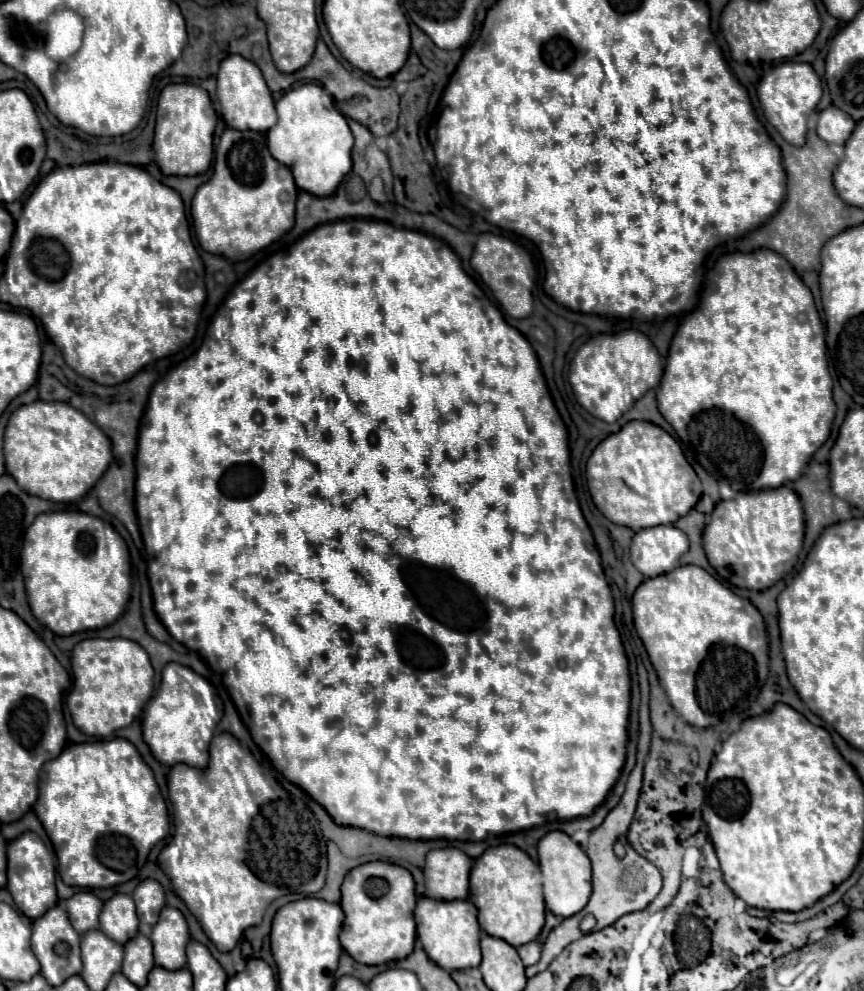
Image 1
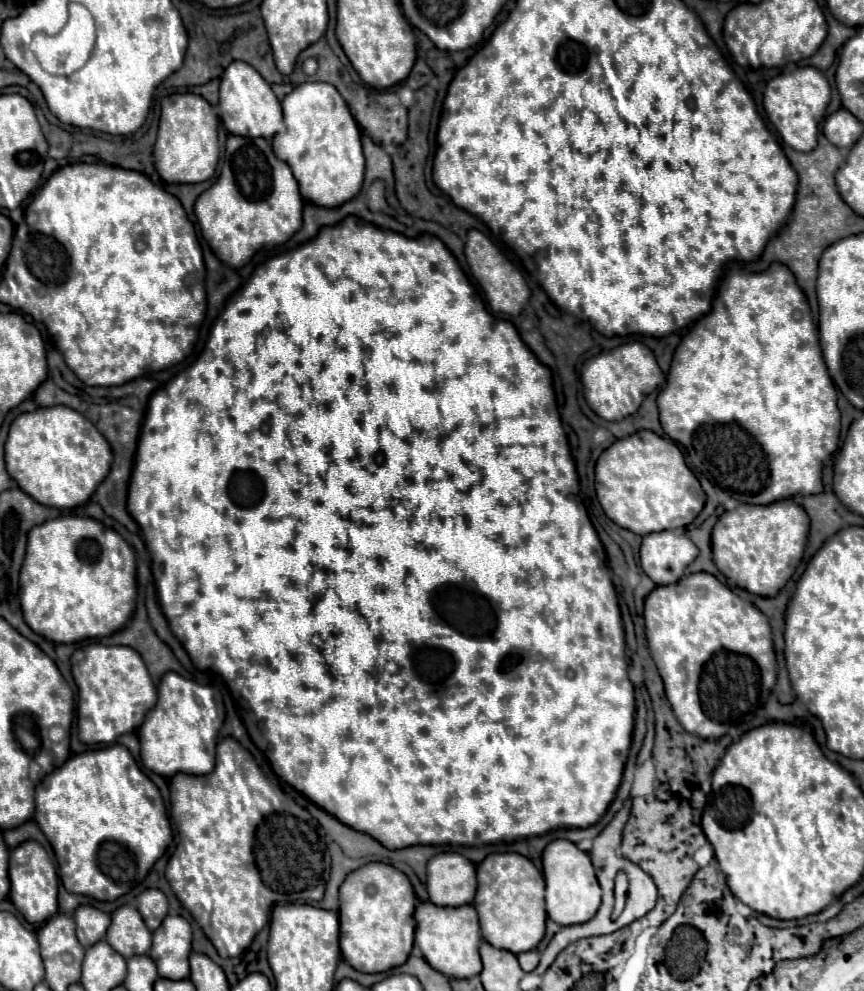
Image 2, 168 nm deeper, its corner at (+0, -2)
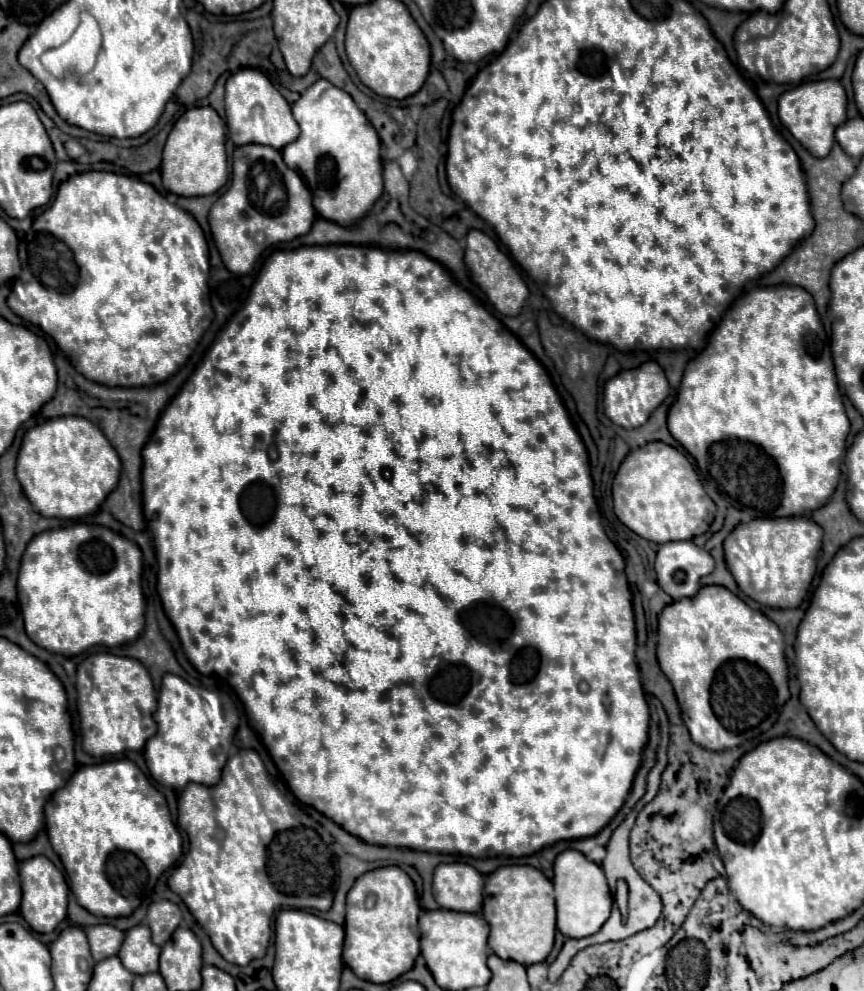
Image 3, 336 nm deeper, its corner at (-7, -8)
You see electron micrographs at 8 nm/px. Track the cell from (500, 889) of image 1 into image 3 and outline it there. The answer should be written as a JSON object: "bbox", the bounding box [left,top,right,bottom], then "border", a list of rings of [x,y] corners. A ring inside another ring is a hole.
{"bbox":[483,866,555,966],"border":[[[501,866],[485,880],[485,904],[483,904],[483,918],[489,922],[489,948],[503,960],[513,960],[523,966],[531,966],[543,962],[555,940],[555,896],[553,884],[533,866]]]}

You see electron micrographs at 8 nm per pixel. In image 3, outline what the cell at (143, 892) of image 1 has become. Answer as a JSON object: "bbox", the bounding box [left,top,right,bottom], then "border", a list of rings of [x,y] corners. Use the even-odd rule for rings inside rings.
{"bbox":[145,900,181,946],"border":[[[169,900],[153,902],[149,906],[147,918],[145,918],[145,924],[151,928],[153,942],[157,946],[163,946],[171,938],[171,934],[179,926],[179,922],[181,922],[181,910],[177,904],[169,902]]]}

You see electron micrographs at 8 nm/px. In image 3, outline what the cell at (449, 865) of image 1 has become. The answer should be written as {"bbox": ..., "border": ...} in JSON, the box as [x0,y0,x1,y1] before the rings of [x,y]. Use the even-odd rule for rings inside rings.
{"bbox":[433,864,483,912],"border":[[[439,864],[433,874],[433,896],[441,908],[479,912],[483,906],[483,876],[469,864]]]}

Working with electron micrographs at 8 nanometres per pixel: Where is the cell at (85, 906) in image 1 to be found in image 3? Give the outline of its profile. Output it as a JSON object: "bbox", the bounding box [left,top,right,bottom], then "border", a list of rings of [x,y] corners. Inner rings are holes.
{"bbox":[85,924,125,962],"border":[[[99,924],[99,926],[89,926],[85,928],[87,938],[89,938],[89,946],[91,946],[91,954],[95,958],[95,962],[101,962],[109,956],[117,956],[119,946],[123,944],[125,934],[121,930],[117,930],[115,926],[109,924]]]}

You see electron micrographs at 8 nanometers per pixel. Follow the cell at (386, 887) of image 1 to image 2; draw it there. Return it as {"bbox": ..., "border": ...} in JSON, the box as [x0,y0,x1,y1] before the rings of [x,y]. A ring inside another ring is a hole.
{"bbox":[340,862,416,972],"border":[[[370,862],[350,872],[340,886],[340,950],[342,958],[360,972],[386,972],[408,960],[414,944],[414,906],[416,896],[404,872],[390,864]]]}

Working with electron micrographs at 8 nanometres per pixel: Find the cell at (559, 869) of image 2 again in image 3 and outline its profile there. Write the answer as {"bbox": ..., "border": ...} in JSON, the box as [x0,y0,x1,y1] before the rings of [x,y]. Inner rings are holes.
{"bbox":[555,850,613,938],"border":[[[565,850],[555,860],[555,902],[557,902],[557,928],[567,938],[585,938],[595,934],[609,918],[613,898],[603,870],[587,860],[577,850]]]}

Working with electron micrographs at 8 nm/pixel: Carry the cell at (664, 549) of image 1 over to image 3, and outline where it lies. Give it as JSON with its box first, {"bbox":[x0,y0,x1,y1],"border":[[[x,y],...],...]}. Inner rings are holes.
{"bbox":[655,540,715,598],"border":[[[691,540],[661,544],[655,558],[659,586],[673,598],[693,598],[701,588],[701,578],[711,574],[715,560]]]}

